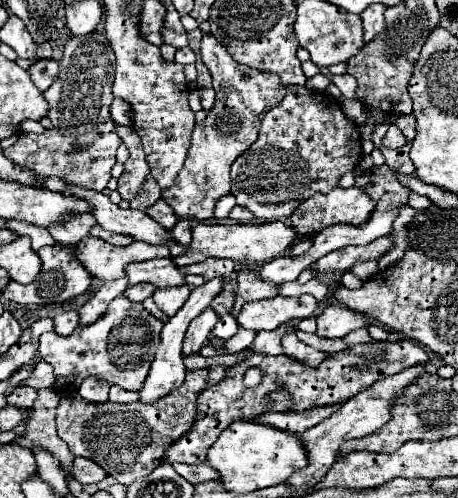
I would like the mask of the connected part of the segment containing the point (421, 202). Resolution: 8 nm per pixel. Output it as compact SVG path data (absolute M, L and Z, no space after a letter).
M408 192L408 204L410 204L412 208L416 208L416 210L426 210L432 202L430 202L430 198L426 198L426 196L420 196L420 194L416 194L416 192Z

